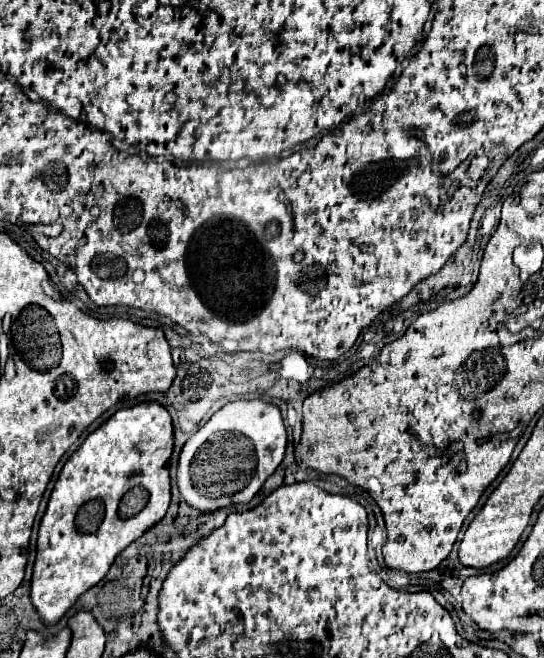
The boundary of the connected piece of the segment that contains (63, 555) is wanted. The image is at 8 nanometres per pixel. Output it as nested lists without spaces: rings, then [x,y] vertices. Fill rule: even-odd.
[[[151,401],[119,409],[69,457],[41,519],[37,561],[31,581],[33,605],[47,625],[55,625],[79,599],[79,595],[89,591],[89,587],[93,587],[107,575],[115,557],[131,541],[139,539],[151,525],[163,519],[171,503],[171,453],[171,415],[163,405]],[[137,485],[143,485],[149,491],[149,503],[139,515],[121,519],[119,501],[131,487]],[[83,505],[87,505],[87,515],[97,519],[97,527],[89,519],[79,519],[77,527],[79,531],[83,531],[79,533],[75,527],[75,517],[79,507]]]

